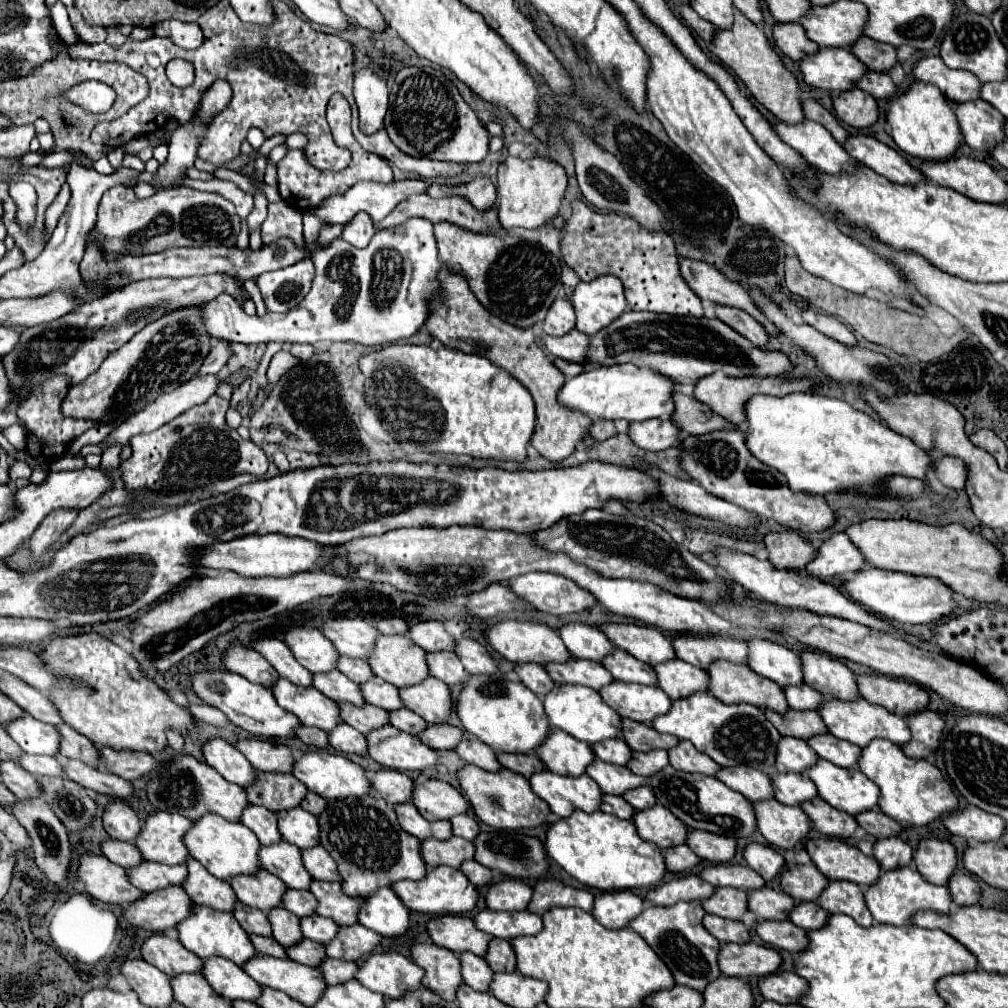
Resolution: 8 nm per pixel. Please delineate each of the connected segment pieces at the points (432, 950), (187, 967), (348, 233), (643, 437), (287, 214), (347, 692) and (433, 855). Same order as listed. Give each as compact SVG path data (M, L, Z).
M413 944L411 960L425 970L421 986L443 996L443 1000L455 1002L455 988L463 982L459 974L459 958L437 944Z
M151 934L141 944L141 956L145 962L153 964L167 976L177 976L185 972L199 972L201 970L201 958L189 952L179 944L179 940L173 940L165 934Z
M359 214L359 216L355 216L355 220L351 220L345 226L343 240L347 240L355 248L365 248L369 244L369 240L373 238L373 234L375 234L373 220L367 214Z
M645 420L645 422L633 422L629 428L631 440L651 452L661 452L667 448L679 448L681 446L681 430L671 420Z
M285 202L269 204L269 216L261 226L261 238L263 242L271 244L271 240L279 240L283 236L291 236L291 240L303 240L301 214L293 208L287 208Z
M335 670L313 674L313 688L317 688L321 694L335 702L351 702L355 706L365 702L359 692L359 686Z
M451 836L449 840L421 840L421 854L423 860L429 868L435 866L451 866L451 868L459 868L459 864L463 860L471 860L475 854L475 846L469 840Z

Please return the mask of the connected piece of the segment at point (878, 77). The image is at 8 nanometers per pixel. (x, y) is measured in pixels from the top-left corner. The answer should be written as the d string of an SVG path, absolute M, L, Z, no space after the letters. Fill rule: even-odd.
M867 70L855 84L857 88L869 92L873 98L881 98L881 100L887 100L891 96L895 96L897 88L893 84L893 80L889 78L887 72L873 72L873 70Z

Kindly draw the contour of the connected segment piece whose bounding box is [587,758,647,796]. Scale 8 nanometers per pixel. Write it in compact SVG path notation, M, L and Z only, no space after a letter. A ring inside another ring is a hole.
M595 758L589 766L587 766L587 774L599 784L599 788L605 794L617 794L621 796L623 792L637 788L641 784L645 784L647 778L643 776L635 776L631 770L627 770L625 766L615 766L615 764L607 764L599 758Z

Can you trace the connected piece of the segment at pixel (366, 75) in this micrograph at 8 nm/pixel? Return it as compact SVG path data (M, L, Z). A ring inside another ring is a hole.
M363 68L355 72L355 86L353 96L359 106L359 120L363 132L371 134L383 128L383 118L387 112L387 84L385 80L375 74L371 68Z

